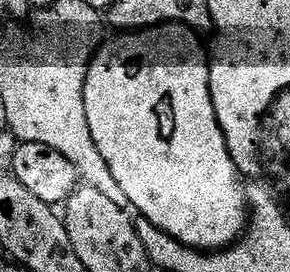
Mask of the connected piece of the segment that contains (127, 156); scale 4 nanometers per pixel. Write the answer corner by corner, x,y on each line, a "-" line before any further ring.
178,24
157,25
155,29
142,29
128,31
123,35
116,35
113,41
105,40
97,48
93,57
86,83
84,84
84,106
86,107
86,123
90,123
90,135
94,139
94,147
106,159
106,167
110,167
110,175
114,175
114,183
122,187
124,200
130,206
140,212
139,216
145,221
154,223
166,235
176,238
191,249
201,251
219,251
227,249
233,241
240,240
248,223
248,203
244,200
242,178
237,173
234,163
230,159
230,153
226,147
226,139
222,135
222,127
214,115
214,103
210,99
210,53
204,50
204,45
199,41
193,30

